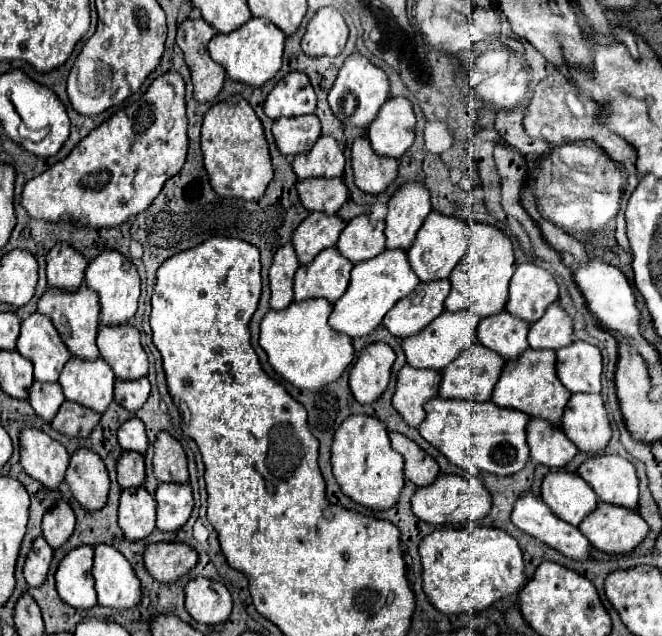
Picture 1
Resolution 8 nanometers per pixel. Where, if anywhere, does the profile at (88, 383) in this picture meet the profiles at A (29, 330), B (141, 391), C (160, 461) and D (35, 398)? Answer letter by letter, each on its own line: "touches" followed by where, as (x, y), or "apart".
A: touches (62, 368)
B: touches (113, 389)
C: apart
D: touches (62, 389)

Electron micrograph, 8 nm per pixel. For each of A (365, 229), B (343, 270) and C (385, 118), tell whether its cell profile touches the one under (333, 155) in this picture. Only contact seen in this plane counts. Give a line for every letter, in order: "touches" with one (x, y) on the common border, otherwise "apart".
A: apart
B: apart
C: apart

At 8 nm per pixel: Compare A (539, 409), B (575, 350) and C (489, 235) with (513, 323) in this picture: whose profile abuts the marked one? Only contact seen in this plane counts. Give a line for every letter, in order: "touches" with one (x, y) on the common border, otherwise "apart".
A: touches (519, 355)
B: apart
C: touches (492, 314)

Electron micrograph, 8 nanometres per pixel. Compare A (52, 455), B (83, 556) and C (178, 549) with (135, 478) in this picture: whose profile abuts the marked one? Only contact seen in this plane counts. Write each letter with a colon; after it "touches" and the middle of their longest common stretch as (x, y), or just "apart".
A: apart
B: apart
C: apart

